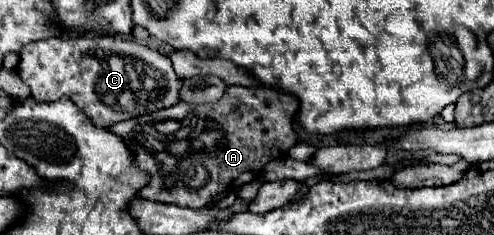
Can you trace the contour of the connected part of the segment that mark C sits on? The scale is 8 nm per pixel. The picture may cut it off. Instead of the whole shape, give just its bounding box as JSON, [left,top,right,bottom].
[16,36,182,128]

